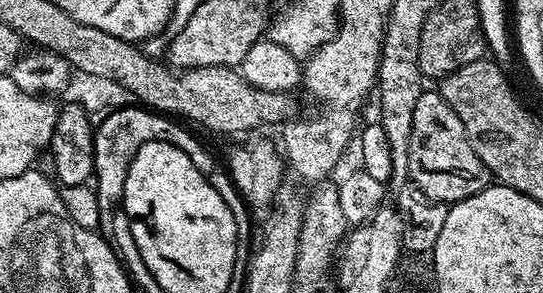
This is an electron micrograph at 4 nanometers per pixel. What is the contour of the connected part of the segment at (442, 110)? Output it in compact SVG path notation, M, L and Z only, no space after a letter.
M423 90L420 101L416 101L416 110L412 113L412 137L408 141L408 169L409 182L415 183L428 197L447 205L464 201L492 183L490 170L486 168L484 161L480 161L480 157L476 157L476 149L472 149L460 117L452 113L448 101L444 101L444 97L437 90Z

